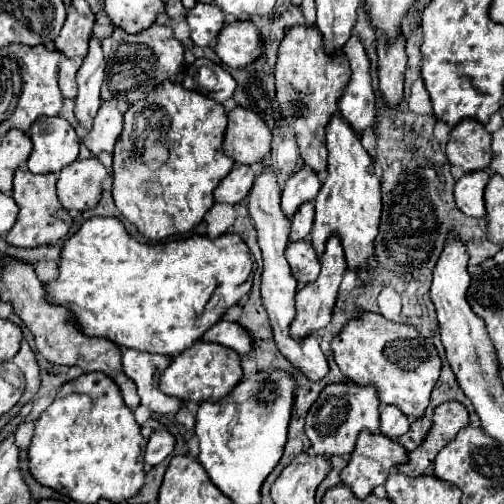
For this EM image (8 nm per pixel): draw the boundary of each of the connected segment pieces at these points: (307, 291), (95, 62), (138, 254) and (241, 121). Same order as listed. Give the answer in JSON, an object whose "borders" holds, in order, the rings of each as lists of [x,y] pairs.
{"borders":[[[[332,236],[326,244],[326,252],[320,258],[322,270],[320,276],[316,278],[314,284],[306,284],[302,290],[298,290],[296,294],[296,316],[290,324],[290,334],[294,336],[294,340],[302,340],[306,336],[310,336],[312,332],[328,326],[330,318],[332,318],[332,308],[336,302],[336,294],[338,294],[338,286],[342,282],[342,276],[346,272],[346,258],[344,258],[344,248],[340,244],[340,240],[336,236]]],[[[92,34],[90,38],[90,50],[84,58],[84,64],[80,66],[76,74],[78,82],[78,96],[76,96],[76,118],[86,126],[86,130],[92,128],[92,120],[102,104],[100,100],[100,84],[104,80],[104,56],[98,38]]],[[[94,216],[86,220],[82,228],[64,242],[60,252],[58,278],[46,282],[44,290],[46,300],[64,306],[74,316],[76,326],[86,336],[108,338],[118,346],[142,352],[158,352],[166,356],[184,352],[196,340],[216,342],[232,348],[234,352],[246,354],[250,352],[250,334],[236,322],[220,320],[224,312],[220,312],[220,306],[214,306],[214,302],[220,298],[220,286],[242,286],[248,282],[250,274],[250,250],[238,234],[222,234],[216,240],[210,240],[208,236],[190,236],[166,244],[142,244],[128,236],[118,218]]],[[[236,106],[228,112],[224,152],[238,164],[256,164],[270,154],[272,134],[252,110]]]]}

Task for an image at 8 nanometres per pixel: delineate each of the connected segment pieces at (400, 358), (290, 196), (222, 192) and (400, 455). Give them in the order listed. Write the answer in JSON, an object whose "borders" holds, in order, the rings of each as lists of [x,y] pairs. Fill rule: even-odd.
{"borders":[[[[366,312],[362,318],[346,324],[346,328],[332,340],[332,350],[340,372],[354,384],[374,384],[382,404],[398,406],[412,418],[424,416],[430,404],[430,392],[438,382],[442,368],[442,360],[430,338],[422,338],[412,326],[386,320],[382,314]]],[[[310,168],[298,170],[282,190],[282,212],[286,218],[292,218],[304,202],[312,202],[318,196],[318,190],[320,180],[316,172],[310,172]]],[[[234,166],[230,170],[230,174],[216,186],[216,192],[214,192],[216,202],[224,202],[224,204],[232,204],[232,206],[240,204],[248,196],[248,192],[254,184],[254,178],[256,178],[254,168]]],[[[360,432],[356,448],[352,452],[352,458],[350,458],[348,466],[342,470],[342,482],[352,488],[352,492],[356,494],[356,498],[364,500],[366,496],[372,494],[372,490],[376,486],[380,486],[380,484],[386,482],[386,478],[392,472],[392,468],[396,468],[398,464],[406,464],[406,462],[408,462],[408,452],[398,442],[394,442],[394,440],[390,440],[390,438],[382,436],[382,434]]]]}

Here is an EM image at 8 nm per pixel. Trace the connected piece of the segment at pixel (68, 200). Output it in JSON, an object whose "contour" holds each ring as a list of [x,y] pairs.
{"contour":[[[98,158],[76,160],[58,174],[58,200],[66,210],[90,210],[100,202],[102,182],[108,170]]]}

